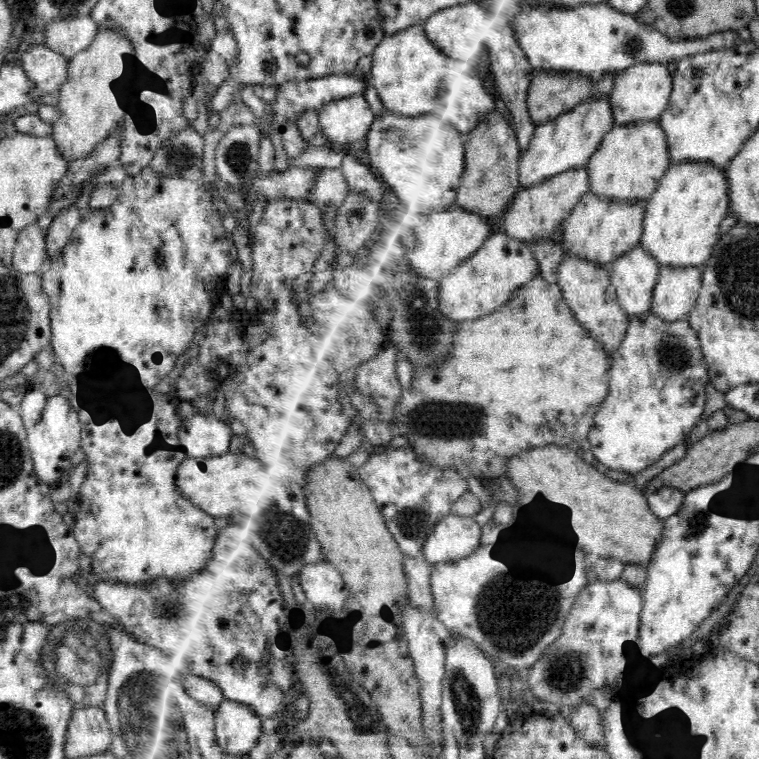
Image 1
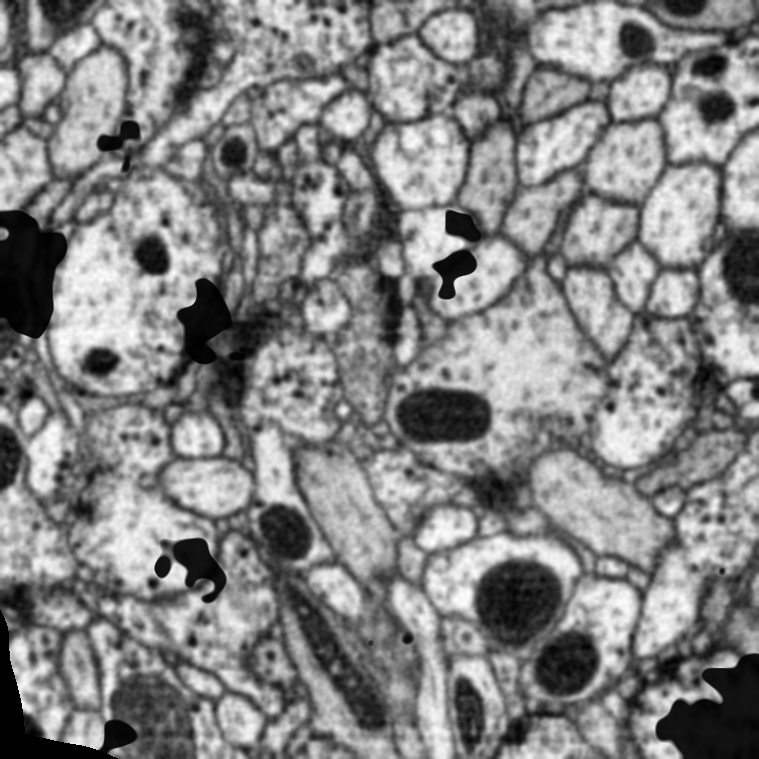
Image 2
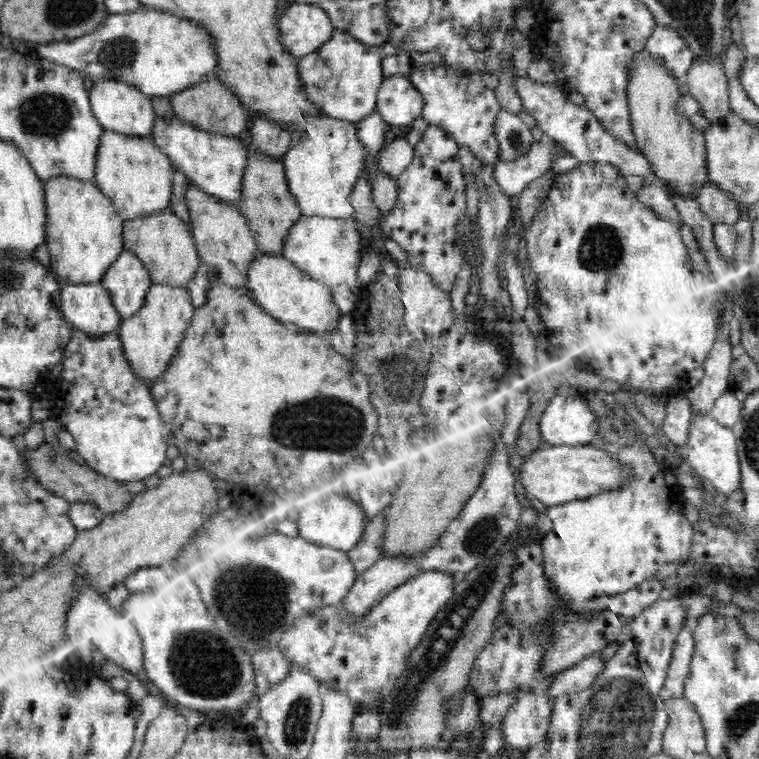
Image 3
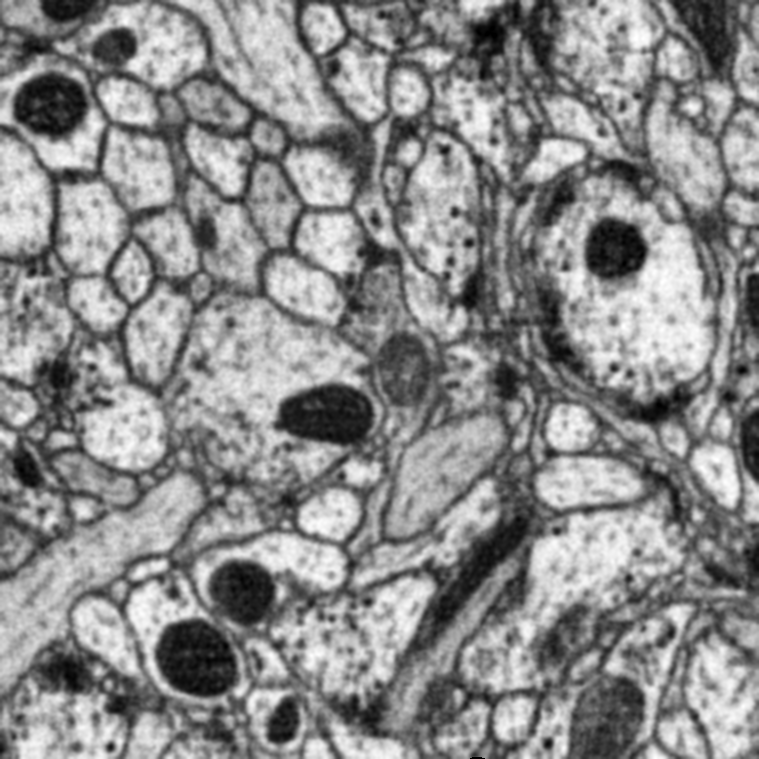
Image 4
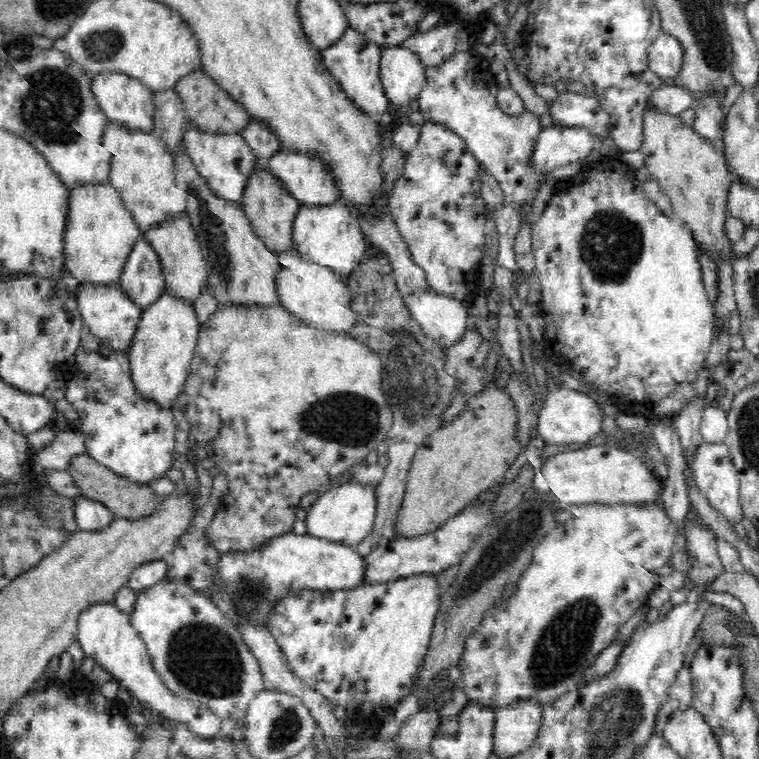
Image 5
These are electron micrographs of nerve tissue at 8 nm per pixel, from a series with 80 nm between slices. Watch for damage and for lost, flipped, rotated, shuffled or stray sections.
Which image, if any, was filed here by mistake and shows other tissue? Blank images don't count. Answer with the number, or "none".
none

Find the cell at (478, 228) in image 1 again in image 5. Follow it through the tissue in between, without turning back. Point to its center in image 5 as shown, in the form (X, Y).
(329, 236)

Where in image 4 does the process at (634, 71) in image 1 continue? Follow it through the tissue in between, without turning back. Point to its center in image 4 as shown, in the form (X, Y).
(128, 102)

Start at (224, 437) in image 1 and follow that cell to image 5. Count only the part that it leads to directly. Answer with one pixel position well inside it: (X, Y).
(567, 416)

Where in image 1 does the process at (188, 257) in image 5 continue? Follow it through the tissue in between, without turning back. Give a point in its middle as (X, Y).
(599, 230)

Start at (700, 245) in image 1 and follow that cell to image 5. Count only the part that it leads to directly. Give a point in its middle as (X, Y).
(101, 234)

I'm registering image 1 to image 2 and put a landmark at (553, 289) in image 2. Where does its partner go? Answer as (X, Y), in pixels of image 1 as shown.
(551, 294)

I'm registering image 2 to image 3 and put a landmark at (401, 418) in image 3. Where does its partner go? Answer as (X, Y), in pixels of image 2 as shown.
(355, 408)

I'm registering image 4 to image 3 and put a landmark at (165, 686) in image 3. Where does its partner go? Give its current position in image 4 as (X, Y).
(155, 683)

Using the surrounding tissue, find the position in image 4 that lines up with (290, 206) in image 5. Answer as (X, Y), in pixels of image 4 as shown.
(296, 211)

